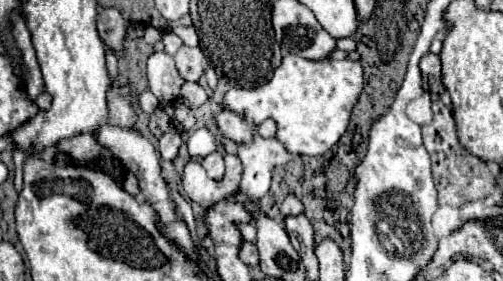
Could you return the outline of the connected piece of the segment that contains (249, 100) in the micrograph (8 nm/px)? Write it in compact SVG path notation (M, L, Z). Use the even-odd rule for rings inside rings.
M287 54L275 70L269 84L243 90L231 88L225 94L225 108L261 124L265 118L277 122L277 138L291 154L325 154L333 148L349 124L349 110L357 102L363 86L363 70L353 60L313 62L295 54Z

